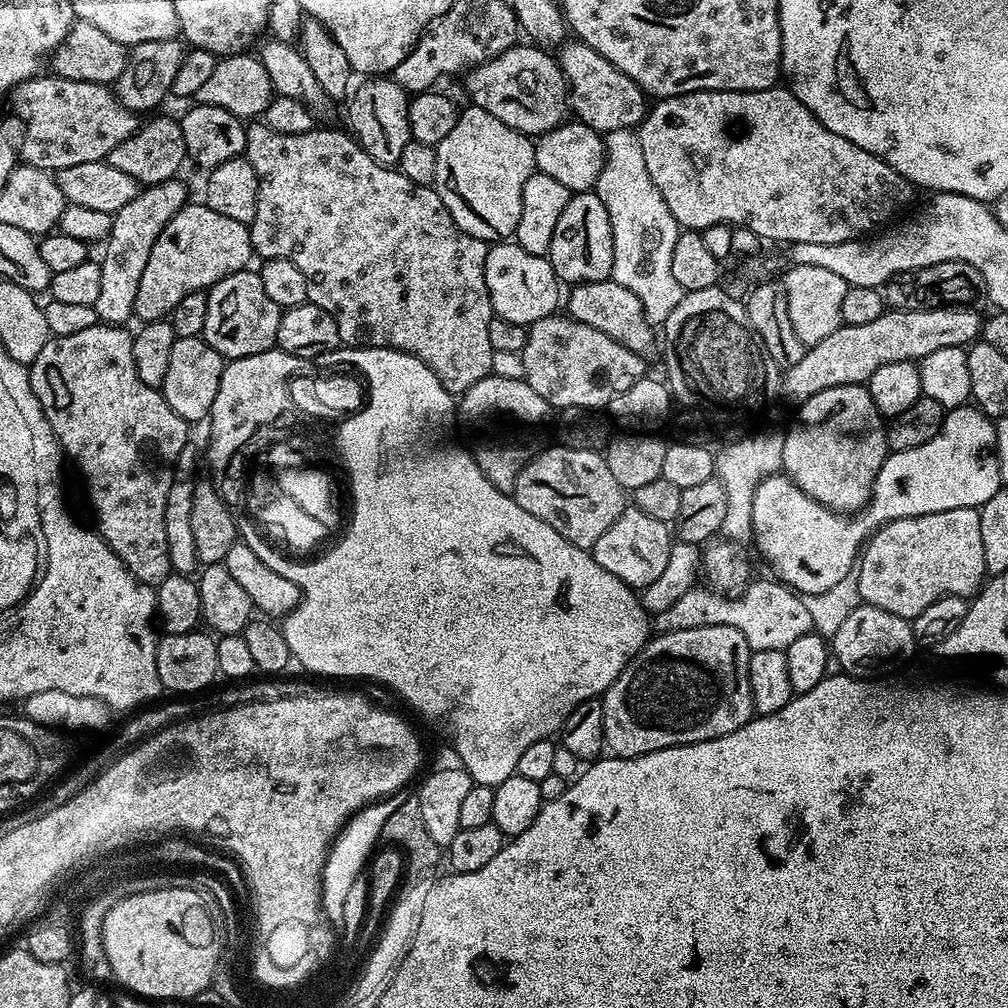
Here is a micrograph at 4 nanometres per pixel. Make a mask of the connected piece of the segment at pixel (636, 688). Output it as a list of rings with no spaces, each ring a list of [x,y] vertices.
[[[703,626],[653,635],[602,697],[602,722],[607,751],[625,760],[650,754],[654,750],[666,750],[734,734],[734,730],[747,724],[754,716],[750,688],[752,653],[746,638],[734,626]]]

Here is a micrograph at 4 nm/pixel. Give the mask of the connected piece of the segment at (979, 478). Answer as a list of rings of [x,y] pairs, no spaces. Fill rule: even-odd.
[[[966,403],[961,408],[945,411],[942,430],[934,434],[926,446],[914,446],[914,450],[901,452],[889,451],[882,470],[878,470],[872,497],[859,512],[845,514],[822,506],[822,502],[810,498],[810,494],[803,492],[786,474],[773,474],[765,478],[754,494],[754,545],[777,572],[775,575],[780,583],[804,596],[822,594],[822,590],[830,590],[839,584],[851,568],[858,564],[858,557],[866,541],[888,521],[934,514],[942,510],[979,509],[981,504],[990,502],[990,498],[994,498],[1001,487],[1000,457],[996,455],[996,425],[993,417],[987,416],[971,403]]]

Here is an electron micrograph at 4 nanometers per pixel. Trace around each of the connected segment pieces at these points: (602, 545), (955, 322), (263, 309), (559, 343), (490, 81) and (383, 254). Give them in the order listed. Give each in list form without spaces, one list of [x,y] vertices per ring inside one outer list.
[[[628,506],[616,519],[614,526],[610,526],[610,530],[606,530],[606,534],[594,542],[590,551],[598,566],[622,578],[622,582],[626,582],[632,589],[643,590],[650,586],[650,582],[654,582],[654,578],[662,575],[662,570],[666,570],[673,543],[673,533],[665,521],[650,518],[650,514],[642,514],[642,510]]]
[[[975,307],[931,308],[930,310],[886,310],[874,322],[862,326],[844,324],[830,338],[811,345],[805,351],[802,362],[790,366],[782,376],[782,392],[795,402],[809,400],[822,390],[847,384],[864,384],[874,370],[888,362],[918,362],[934,350],[946,350],[946,346],[964,348],[981,335],[982,316]]]
[[[259,271],[235,272],[207,289],[206,326],[204,340],[222,354],[225,361],[262,354],[276,347],[278,322],[282,309],[266,294]]]
[[[564,314],[547,316],[528,328],[524,351],[518,360],[524,363],[523,379],[553,409],[607,409],[614,394],[622,394],[646,375],[641,353],[632,352],[614,338],[594,330]]]
[[[517,42],[493,60],[471,69],[466,76],[469,101],[529,138],[554,130],[569,119],[570,93],[559,59],[548,52],[531,42]]]
[[[263,122],[249,123],[247,129],[244,151],[246,159],[254,166],[260,183],[256,213],[250,225],[253,253],[264,260],[286,258],[294,262],[298,270],[302,270],[302,278],[306,278],[307,303],[326,310],[326,314],[334,318],[341,345],[350,348],[393,348],[416,356],[422,362],[426,362],[430,370],[434,370],[438,382],[442,382],[447,392],[453,394],[463,394],[466,390],[470,390],[470,386],[474,386],[474,382],[482,382],[482,378],[490,375],[494,359],[490,346],[490,322],[494,313],[484,277],[489,245],[466,234],[466,230],[462,230],[458,222],[450,218],[450,210],[442,206],[442,198],[438,198],[435,187],[410,182],[410,178],[406,178],[395,167],[374,162],[374,158],[370,158],[370,154],[362,150],[356,137],[347,131],[335,132],[332,128],[316,126],[306,134],[278,134]]]

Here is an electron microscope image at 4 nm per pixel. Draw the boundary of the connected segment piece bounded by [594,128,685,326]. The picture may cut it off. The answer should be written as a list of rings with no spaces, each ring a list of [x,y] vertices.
[[[623,128],[622,130],[614,130],[604,136],[604,169],[598,178],[594,191],[602,202],[602,206],[606,206],[606,214],[610,214],[610,226],[614,234],[614,266],[612,267],[611,279],[617,280],[622,286],[626,286],[626,290],[630,290],[634,294],[634,298],[638,298],[638,302],[642,302],[642,310],[646,314],[646,318],[652,321],[653,325],[663,325],[664,320],[670,318],[674,306],[678,306],[678,302],[682,302],[685,294],[684,288],[678,286],[678,282],[674,279],[674,270],[670,267],[670,258],[674,258],[674,242],[680,237],[682,229],[677,224],[674,214],[670,214],[670,206],[666,206],[662,194],[658,194],[658,186],[654,186],[654,182],[650,178],[650,170],[646,170],[646,158],[642,158],[640,138],[633,129]]]

